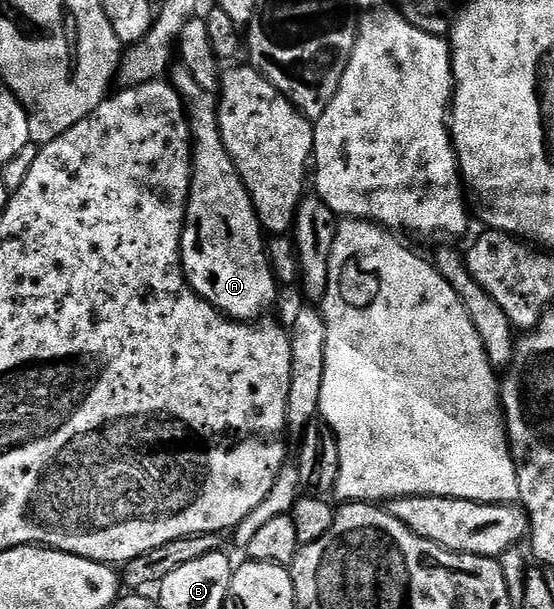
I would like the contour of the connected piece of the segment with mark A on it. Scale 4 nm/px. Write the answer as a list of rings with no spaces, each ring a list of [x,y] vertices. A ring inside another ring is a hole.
[[[181,66],[175,67],[168,76],[169,83],[182,95],[186,105],[186,116],[190,120],[190,139],[192,141],[192,163],[190,165],[190,197],[186,203],[186,221],[182,227],[182,269],[186,280],[198,297],[212,305],[218,311],[239,322],[258,322],[265,312],[274,308],[278,300],[280,285],[274,277],[270,265],[268,240],[264,235],[261,222],[254,209],[252,198],[242,181],[242,175],[236,170],[232,158],[226,149],[226,143],[218,121],[219,97],[206,92],[192,74]]]

